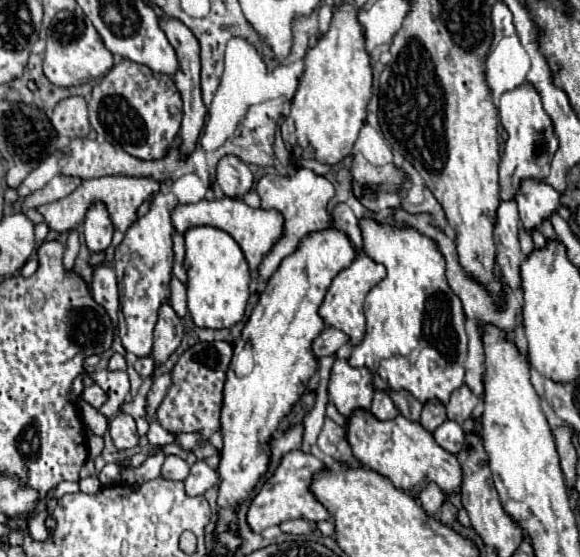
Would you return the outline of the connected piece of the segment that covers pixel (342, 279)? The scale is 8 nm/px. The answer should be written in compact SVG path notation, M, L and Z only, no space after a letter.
M357 255L355 261L353 261L347 269L339 271L339 275L333 279L333 283L331 283L327 295L325 295L325 301L323 301L321 307L319 307L321 319L323 319L329 327L343 331L343 333L349 337L349 345L361 343L361 339L363 339L363 335L365 335L363 299L365 299L367 291L369 291L375 283L379 283L379 279L383 279L383 275L385 275L385 267L383 267L383 265L371 261L371 259L365 257L365 255Z

